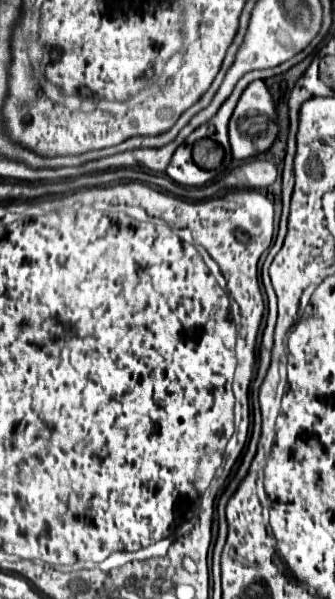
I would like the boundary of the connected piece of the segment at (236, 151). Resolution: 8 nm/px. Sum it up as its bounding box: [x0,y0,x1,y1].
[230,81,280,159]

